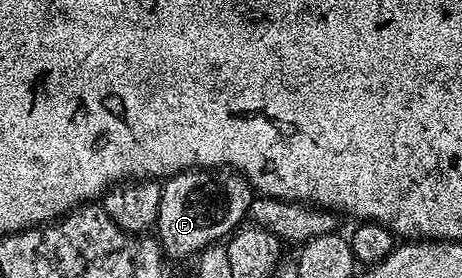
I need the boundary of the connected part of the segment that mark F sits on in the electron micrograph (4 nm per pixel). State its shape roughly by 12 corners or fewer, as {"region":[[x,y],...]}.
{"region":[[232,170],[161,184],[161,251],[196,257],[242,227],[255,193]]}

